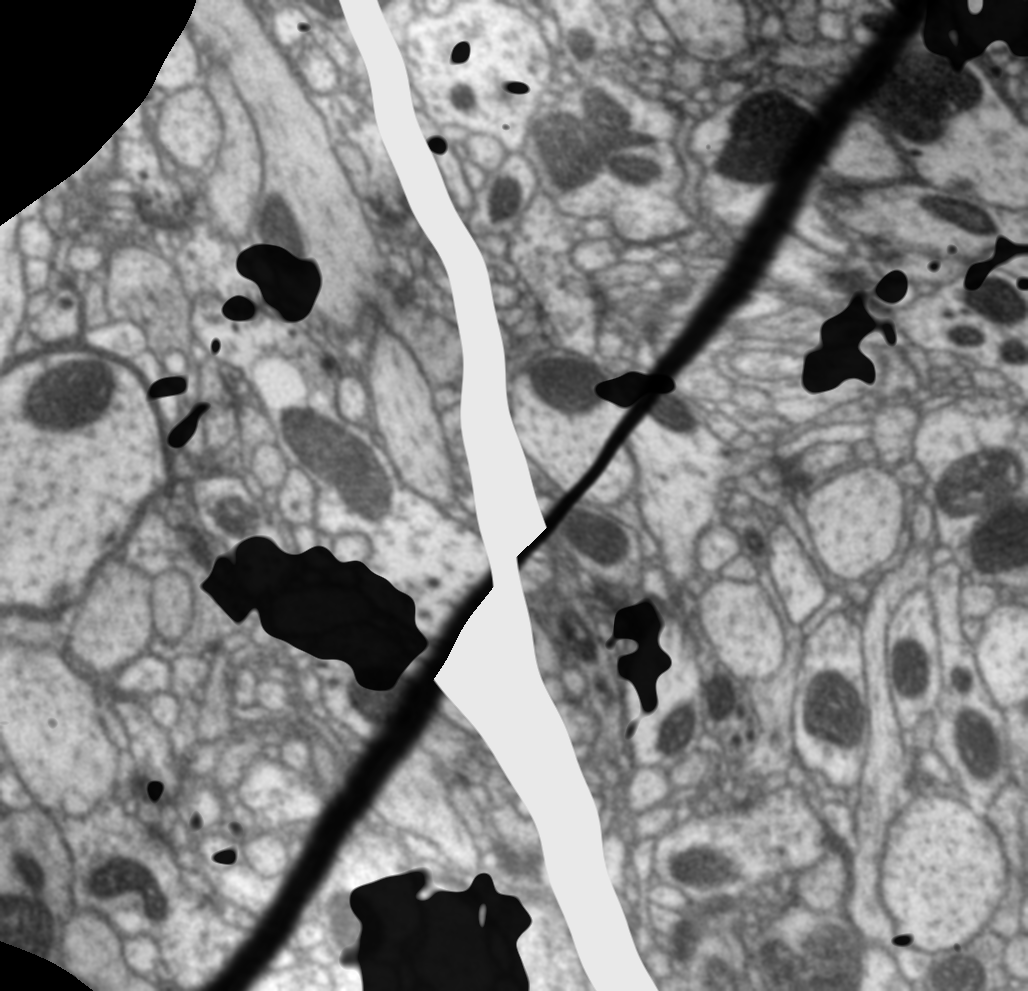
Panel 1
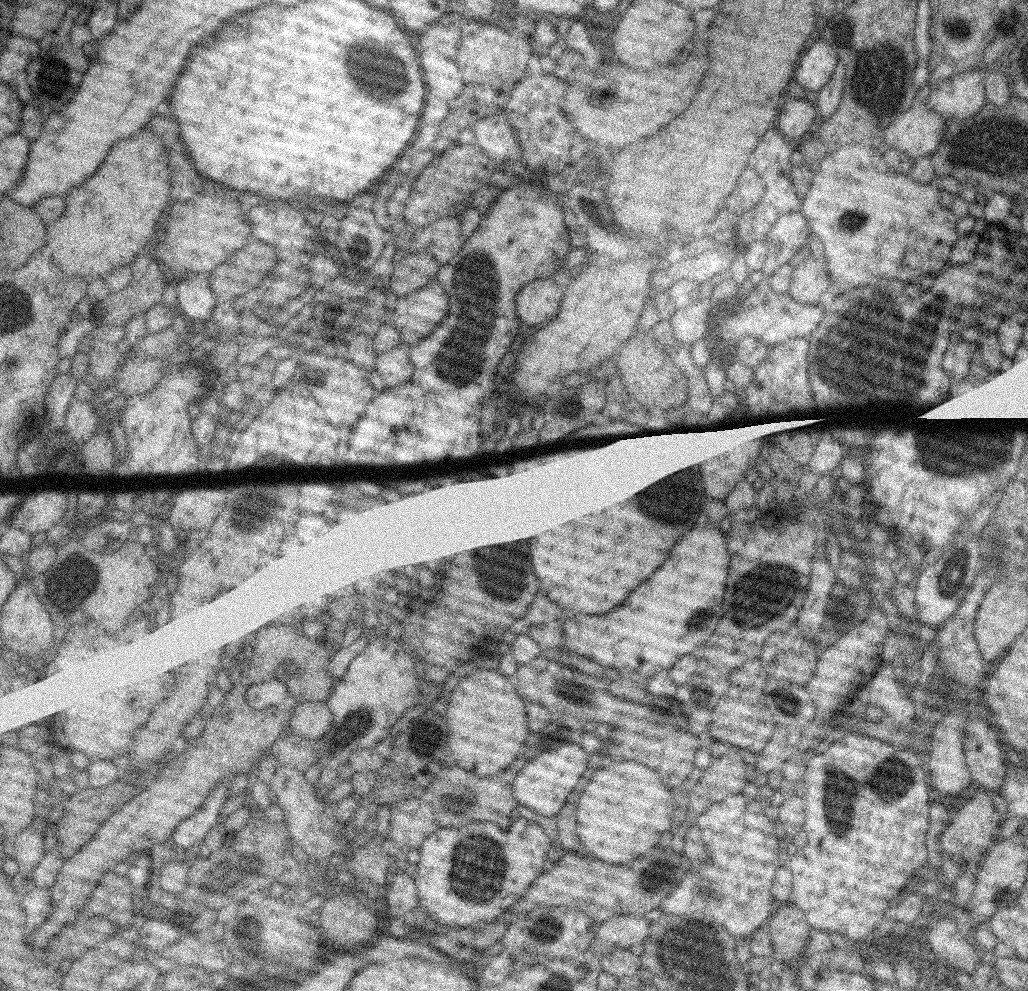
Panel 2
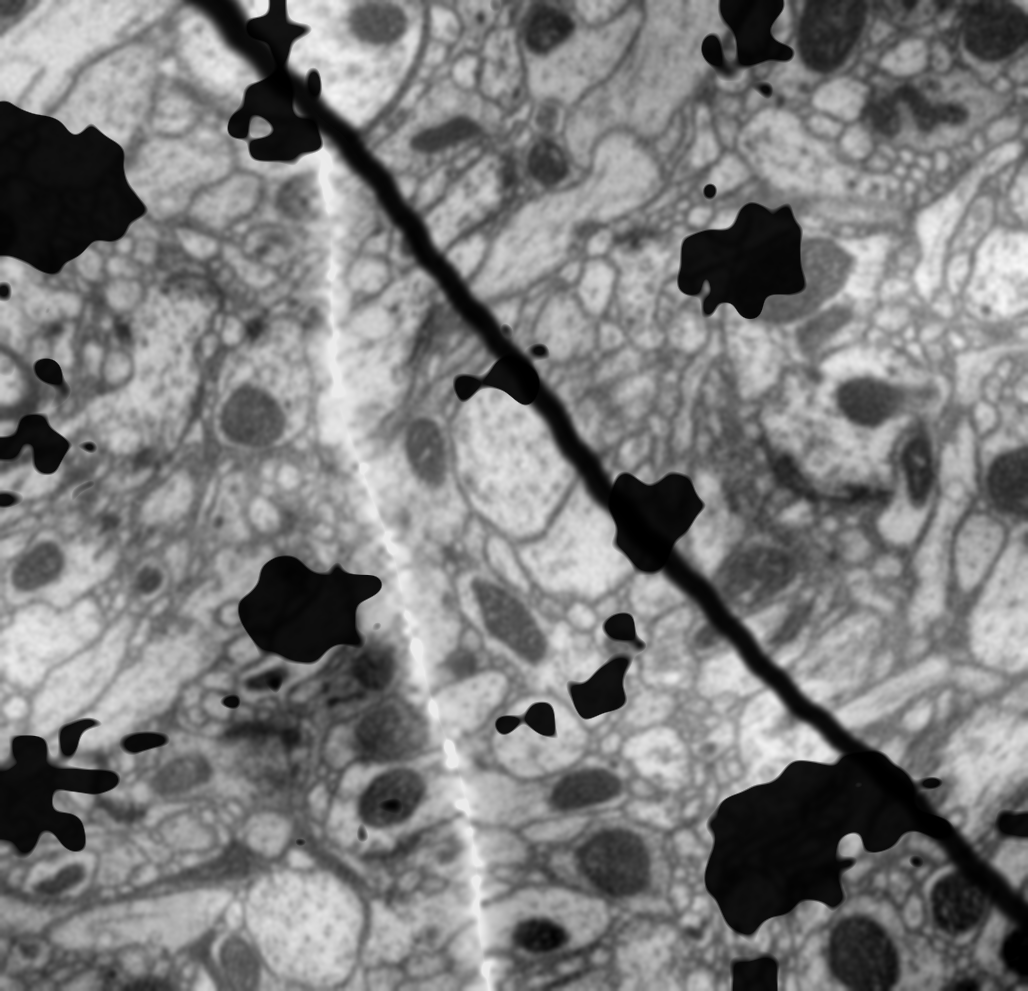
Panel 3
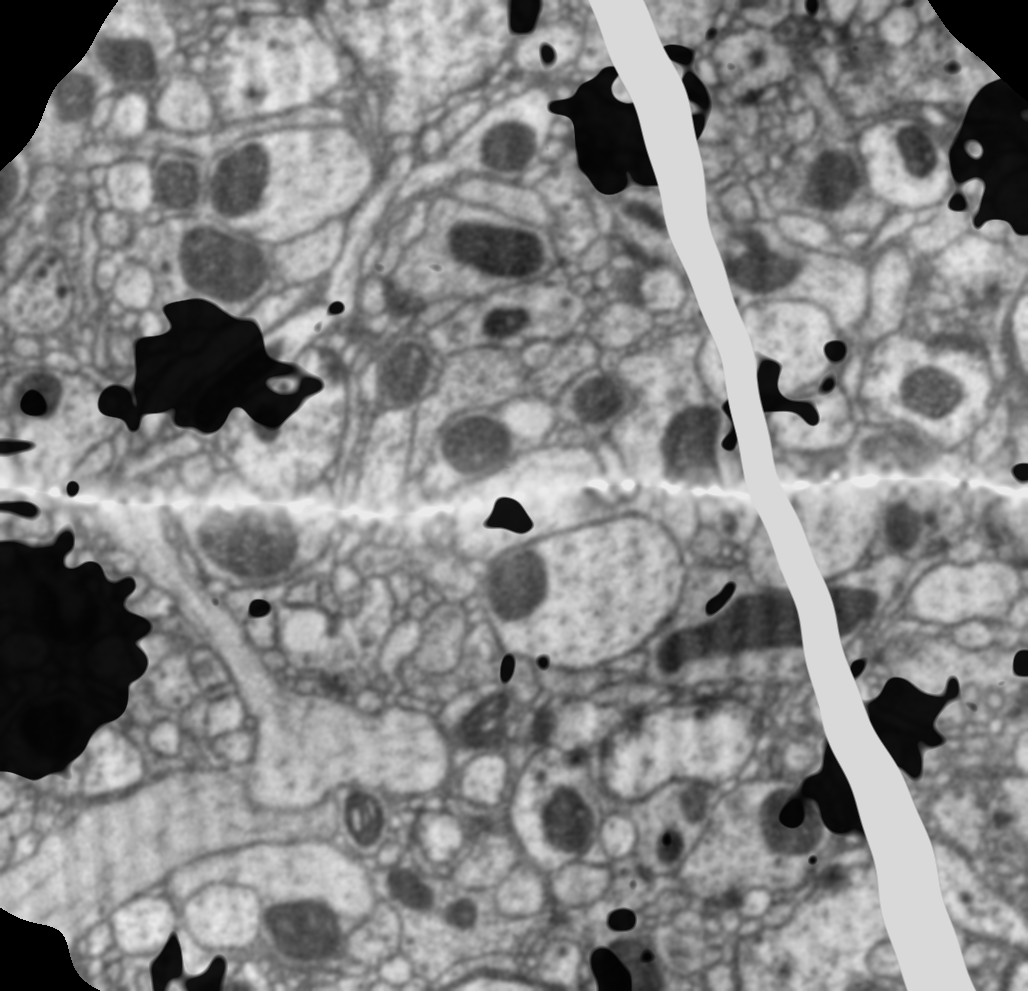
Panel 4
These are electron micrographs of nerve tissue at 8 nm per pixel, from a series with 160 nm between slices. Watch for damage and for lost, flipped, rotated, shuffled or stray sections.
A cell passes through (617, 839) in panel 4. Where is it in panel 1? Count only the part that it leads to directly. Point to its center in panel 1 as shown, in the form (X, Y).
(351, 549)

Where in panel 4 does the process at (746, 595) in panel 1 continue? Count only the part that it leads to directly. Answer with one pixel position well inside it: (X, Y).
(831, 528)

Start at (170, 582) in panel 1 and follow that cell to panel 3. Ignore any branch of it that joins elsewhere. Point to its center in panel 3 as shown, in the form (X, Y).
(219, 208)

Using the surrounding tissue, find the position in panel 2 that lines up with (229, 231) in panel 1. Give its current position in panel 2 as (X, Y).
(602, 115)

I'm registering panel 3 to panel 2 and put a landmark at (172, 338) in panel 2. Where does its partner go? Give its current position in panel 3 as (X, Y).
(168, 261)

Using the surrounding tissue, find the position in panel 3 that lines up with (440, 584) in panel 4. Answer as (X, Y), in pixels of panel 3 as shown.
(587, 389)

